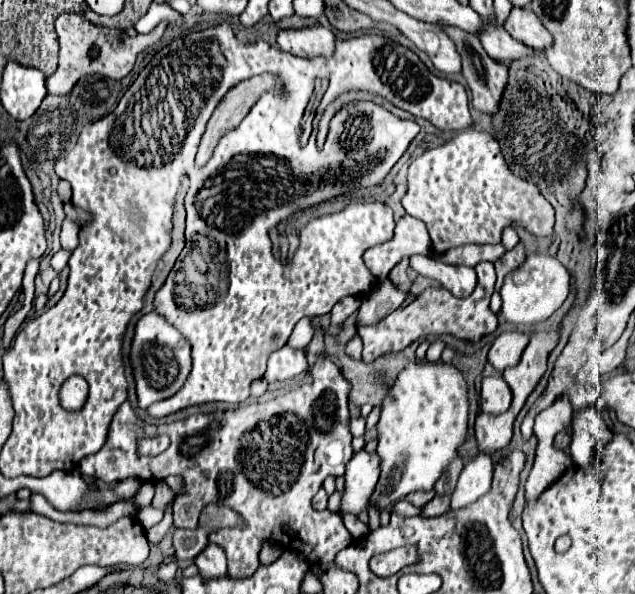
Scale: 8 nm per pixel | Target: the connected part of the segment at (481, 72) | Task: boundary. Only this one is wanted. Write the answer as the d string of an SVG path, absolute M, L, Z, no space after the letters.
M446 26L444 32L452 38L452 42L454 42L456 48L458 48L458 54L462 56L462 76L464 76L466 84L470 86L470 90L472 90L472 104L474 104L474 108L476 108L478 112L482 112L482 114L488 114L488 116L496 114L496 112L500 110L498 106L500 106L504 88L506 88L506 84L508 84L508 70L506 70L506 66L502 66L500 62L492 60L492 58L484 52L484 48L480 46L478 36L470 34L470 32L464 32L464 30L460 30L460 28L452 28L452 26Z

